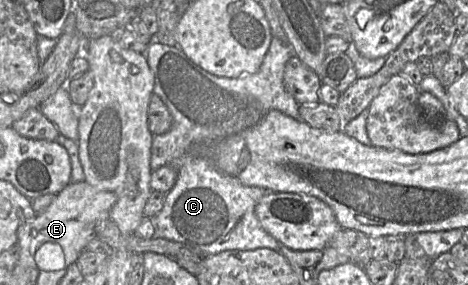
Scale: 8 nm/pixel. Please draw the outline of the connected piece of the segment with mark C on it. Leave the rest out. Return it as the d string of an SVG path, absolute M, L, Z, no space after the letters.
M153 35L148 45L147 61L155 77L154 94L168 107L173 123L164 134L153 135L150 152L150 167L156 170L172 166L177 171L174 186L166 193L162 209L154 218L154 238L181 242L192 247L196 253L218 254L226 250L248 251L258 248L279 250L281 244L261 226L255 206L267 192L257 186L246 186L221 171L212 160L212 146L219 139L239 133L259 123L271 110L278 110L287 116L299 119L300 104L286 90L284 69L293 55L288 42L273 36L270 47L256 73L244 74L237 78L219 77L194 63L179 46L158 42Z

